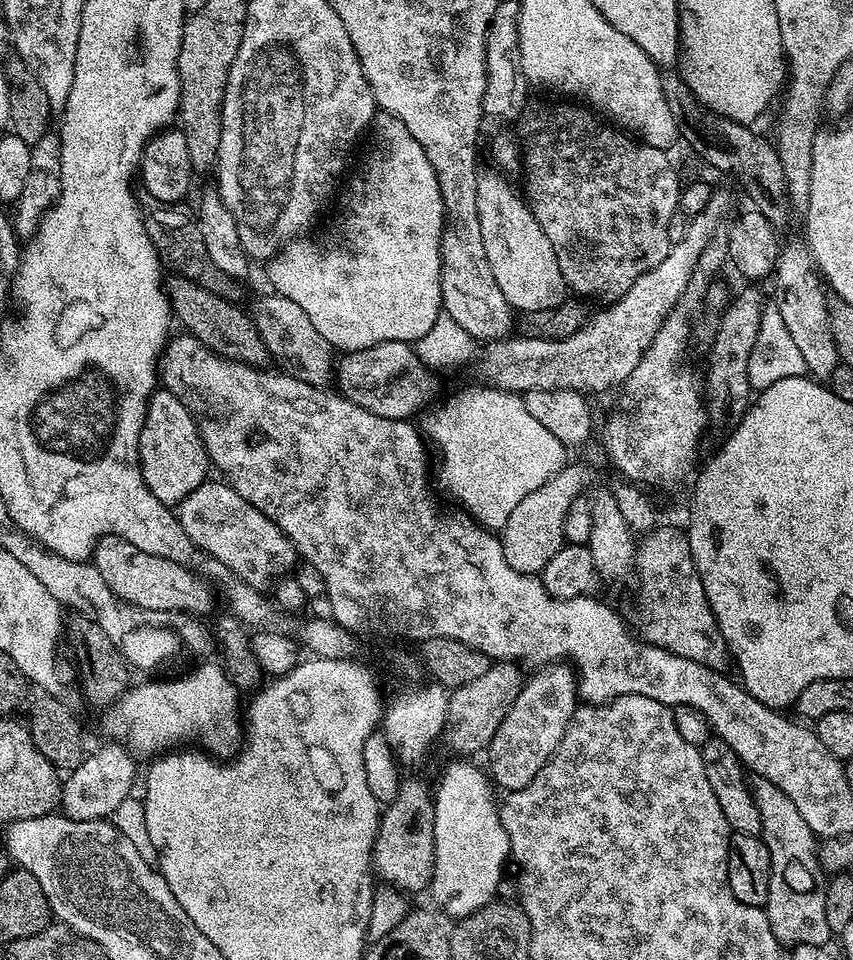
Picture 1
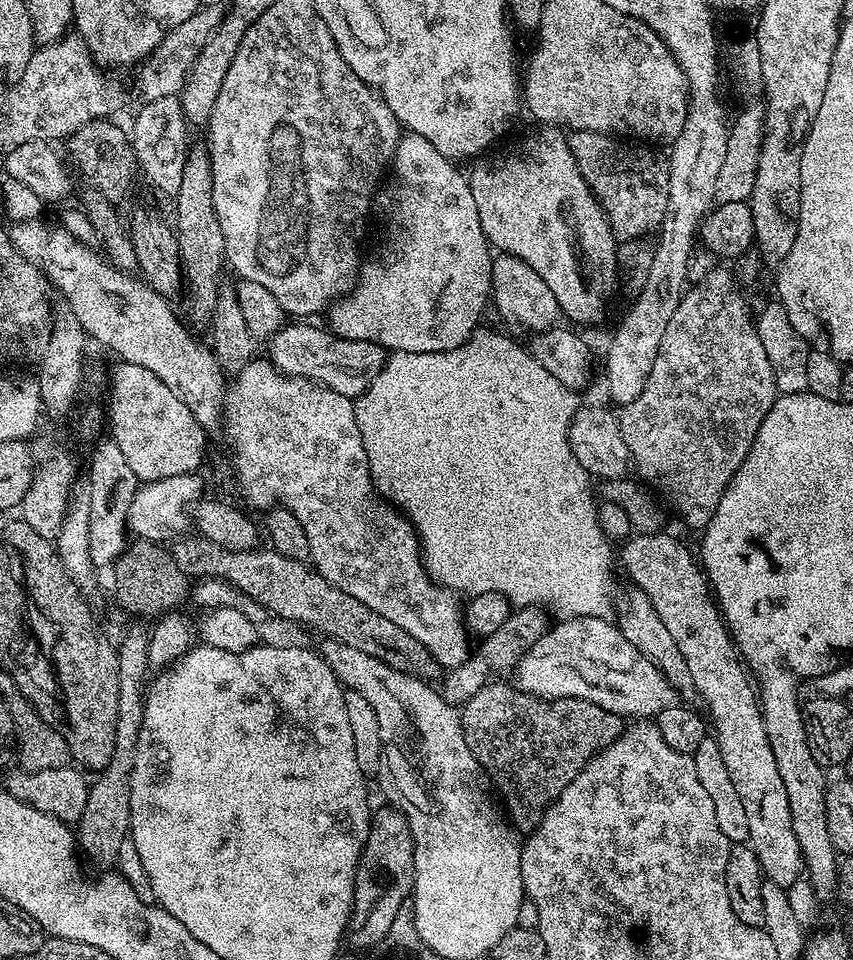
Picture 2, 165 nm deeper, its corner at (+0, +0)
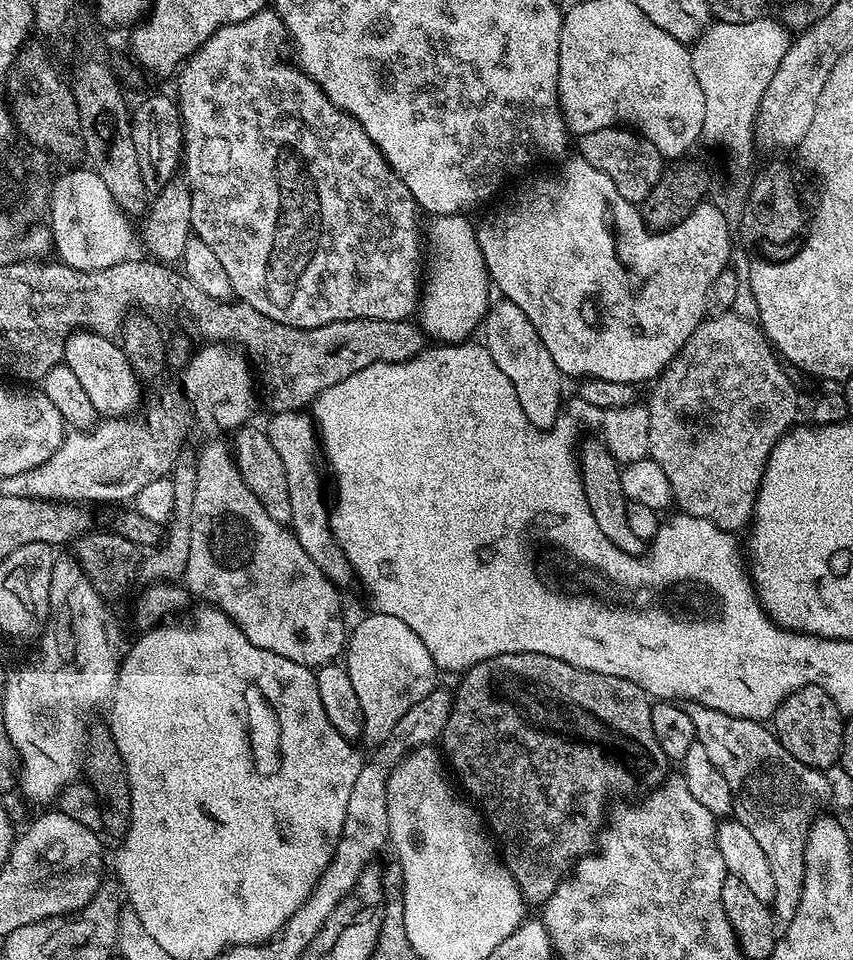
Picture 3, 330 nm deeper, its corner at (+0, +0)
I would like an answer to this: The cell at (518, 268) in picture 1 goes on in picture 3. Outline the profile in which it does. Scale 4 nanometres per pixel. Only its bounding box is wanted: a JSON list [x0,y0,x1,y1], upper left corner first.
[482,298,566,430]

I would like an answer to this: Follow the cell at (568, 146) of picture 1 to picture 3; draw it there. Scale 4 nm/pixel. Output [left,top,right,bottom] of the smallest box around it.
[578,126,666,206]

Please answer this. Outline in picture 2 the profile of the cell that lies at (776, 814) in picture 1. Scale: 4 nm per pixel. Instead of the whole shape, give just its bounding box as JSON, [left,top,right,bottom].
[618,530,805,890]

